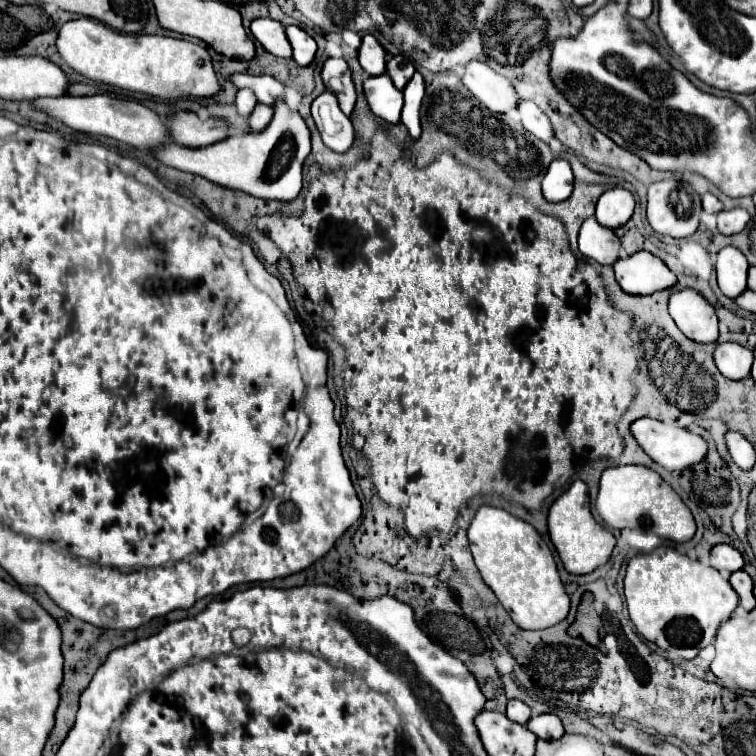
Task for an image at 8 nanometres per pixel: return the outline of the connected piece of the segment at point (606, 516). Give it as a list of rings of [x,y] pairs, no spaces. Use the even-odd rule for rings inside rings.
[[[623,465],[609,467],[601,475],[601,487],[595,501],[599,517],[613,529],[645,529],[661,539],[677,543],[689,541],[695,535],[695,519],[681,497],[649,467]]]

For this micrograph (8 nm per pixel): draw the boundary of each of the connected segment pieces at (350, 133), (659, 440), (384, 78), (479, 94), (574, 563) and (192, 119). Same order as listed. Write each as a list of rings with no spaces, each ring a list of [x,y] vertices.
[[[331,91],[321,93],[313,105],[311,105],[311,113],[313,119],[317,123],[317,129],[323,137],[323,143],[337,151],[337,153],[345,153],[351,149],[353,141],[355,141],[355,131],[353,131],[353,123],[351,119],[339,109],[337,97]]]
[[[643,417],[631,423],[631,435],[641,449],[667,471],[683,471],[705,457],[707,443],[681,427]]]
[[[387,73],[379,77],[369,77],[363,83],[363,89],[369,101],[369,107],[377,117],[389,123],[399,123],[401,109],[403,109],[403,93],[393,85]]]
[[[469,61],[461,81],[493,113],[505,113],[517,105],[513,85],[481,61]]]
[[[575,481],[561,497],[557,497],[549,509],[549,537],[563,561],[563,567],[573,575],[585,575],[605,565],[613,553],[615,537],[603,525],[599,525],[589,507],[587,485],[583,481]]]
[[[175,113],[165,121],[171,127],[173,141],[179,145],[207,147],[229,137],[229,123],[225,119],[201,119],[197,113]]]

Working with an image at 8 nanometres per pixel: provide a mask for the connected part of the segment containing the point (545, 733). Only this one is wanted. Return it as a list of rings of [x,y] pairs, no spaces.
[[[553,713],[549,715],[537,715],[527,721],[527,727],[539,737],[539,739],[559,739],[563,735],[561,719]]]

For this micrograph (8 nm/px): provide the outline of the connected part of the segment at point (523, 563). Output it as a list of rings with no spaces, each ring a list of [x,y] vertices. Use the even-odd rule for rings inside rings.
[[[483,505],[477,509],[469,529],[469,547],[483,581],[497,595],[509,617],[521,629],[547,629],[563,621],[569,613],[569,595],[559,579],[551,549],[533,525],[511,513]]]

